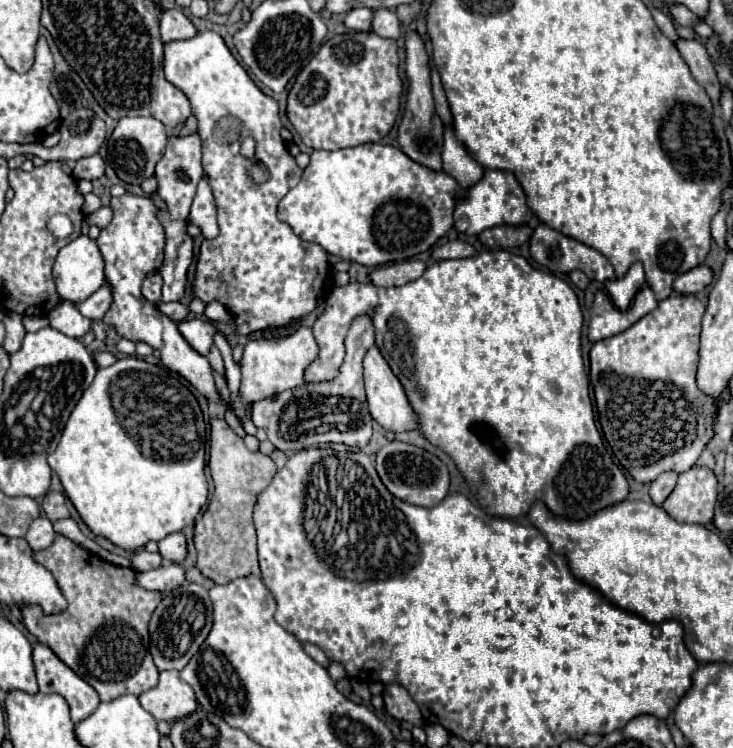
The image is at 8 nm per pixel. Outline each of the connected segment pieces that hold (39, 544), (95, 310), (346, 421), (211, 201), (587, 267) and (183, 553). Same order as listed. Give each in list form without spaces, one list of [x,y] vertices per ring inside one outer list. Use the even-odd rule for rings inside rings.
[[[39,516],[31,522],[29,526],[29,532],[25,536],[25,540],[29,542],[29,546],[33,548],[33,552],[39,552],[39,550],[45,550],[53,544],[55,540],[55,530],[53,530],[53,522],[47,518],[47,516]]]
[[[105,282],[93,296],[89,296],[85,302],[77,304],[77,308],[85,318],[101,320],[105,316],[105,312],[109,310],[111,302],[113,302],[113,292],[111,292],[111,286]]]
[[[361,314],[351,322],[351,328],[345,336],[345,360],[339,368],[339,374],[329,380],[329,382],[309,382],[309,384],[301,384],[297,388],[279,392],[275,398],[265,398],[259,400],[253,408],[253,424],[257,428],[263,428],[269,436],[269,440],[275,444],[277,450],[289,452],[289,450],[303,450],[309,446],[319,446],[319,444],[327,444],[327,442],[341,442],[347,446],[359,446],[363,448],[369,438],[371,438],[371,416],[367,410],[367,400],[365,400],[365,390],[363,390],[363,366],[361,360],[365,356],[365,352],[375,344],[375,328],[373,328],[373,320],[369,314]]]
[[[203,178],[199,182],[197,196],[195,196],[191,212],[189,212],[189,224],[199,226],[205,238],[215,238],[215,234],[219,234],[217,206],[215,206],[215,198],[211,194],[211,188],[207,184],[207,178]]]
[[[539,224],[535,228],[535,232],[529,240],[529,254],[537,264],[545,266],[545,270],[551,272],[551,274],[567,274],[567,272],[573,272],[573,270],[581,270],[591,280],[599,280],[599,282],[615,278],[613,266],[603,254],[599,254],[595,248],[589,248],[589,246],[585,246],[585,244],[573,240],[573,238],[567,238],[565,234],[549,228],[547,224]]]
[[[173,532],[159,542],[159,552],[165,560],[181,564],[187,558],[187,540],[183,532]]]

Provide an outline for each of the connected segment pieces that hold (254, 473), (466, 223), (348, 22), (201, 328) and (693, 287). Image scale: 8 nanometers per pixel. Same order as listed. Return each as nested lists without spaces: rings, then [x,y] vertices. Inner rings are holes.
[[[211,418],[211,448],[209,448],[209,470],[215,484],[213,498],[207,512],[201,516],[203,532],[195,536],[197,568],[203,576],[215,584],[227,584],[241,576],[261,576],[257,562],[257,532],[253,524],[253,508],[259,494],[271,484],[277,474],[275,462],[261,452],[247,450],[243,438],[239,438],[225,418]]]
[[[485,170],[485,176],[481,182],[471,186],[465,194],[457,196],[455,206],[455,228],[463,234],[481,234],[487,228],[495,228],[501,224],[527,224],[531,220],[533,212],[527,206],[527,196],[517,182],[517,178],[511,172],[503,170]],[[465,196],[465,198],[463,198]]]
[[[355,8],[345,18],[345,26],[351,30],[357,30],[357,32],[369,32],[371,22],[373,22],[373,10],[371,8]]]
[[[191,318],[191,320],[183,320],[179,324],[179,332],[183,334],[183,338],[199,352],[199,354],[207,354],[209,346],[213,344],[213,334],[215,328],[211,322],[203,322],[199,318]]]
[[[697,266],[697,268],[681,274],[681,276],[675,280],[673,288],[675,288],[675,292],[679,292],[679,294],[697,294],[697,292],[701,292],[705,286],[709,286],[711,280],[713,280],[713,270],[711,270],[709,266]]]

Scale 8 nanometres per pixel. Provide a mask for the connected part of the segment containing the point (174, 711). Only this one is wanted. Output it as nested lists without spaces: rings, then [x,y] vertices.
[[[165,670],[159,684],[139,696],[141,706],[157,720],[175,722],[197,710],[197,698],[189,684],[181,682],[177,670]]]

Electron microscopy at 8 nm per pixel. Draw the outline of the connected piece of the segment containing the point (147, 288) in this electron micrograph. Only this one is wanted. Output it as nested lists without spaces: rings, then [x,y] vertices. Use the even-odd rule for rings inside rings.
[[[159,272],[149,274],[149,276],[143,280],[143,296],[145,296],[149,302],[157,304],[157,302],[161,300],[161,286],[163,286],[161,274],[159,274]]]

